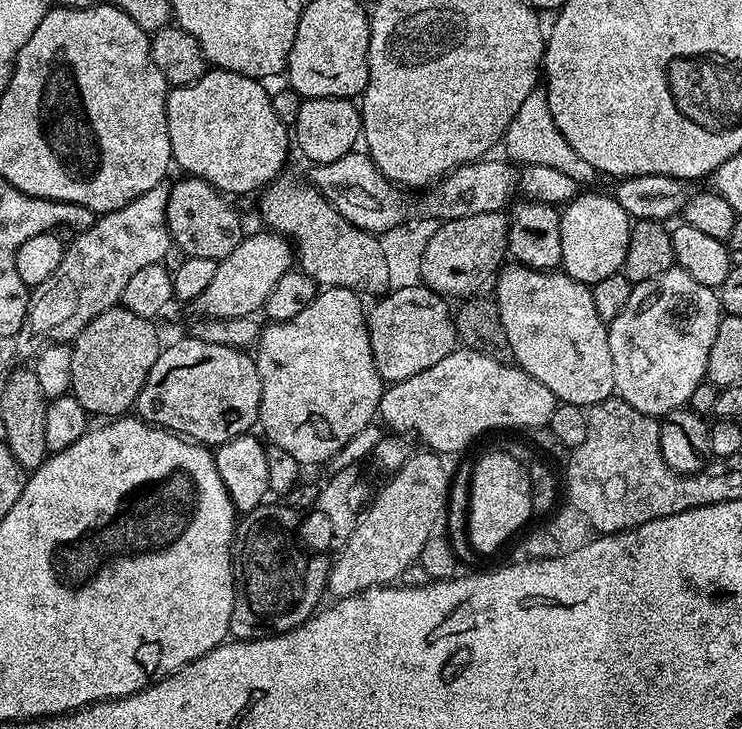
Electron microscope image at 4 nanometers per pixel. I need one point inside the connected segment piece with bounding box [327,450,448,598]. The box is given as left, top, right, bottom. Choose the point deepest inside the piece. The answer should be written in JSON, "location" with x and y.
{"location":[389,535]}

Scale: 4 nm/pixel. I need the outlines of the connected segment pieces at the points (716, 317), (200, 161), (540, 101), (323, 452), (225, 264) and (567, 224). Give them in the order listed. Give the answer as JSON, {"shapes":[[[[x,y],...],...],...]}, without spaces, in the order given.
{"shapes":[[[[673,266],[666,274],[650,278],[635,285],[630,294],[630,302],[618,318],[608,324],[610,358],[614,362],[614,382],[619,399],[624,400],[634,410],[657,418],[685,407],[691,395],[706,380],[706,362],[710,358],[710,346],[714,346],[714,334],[722,319],[720,297],[717,289],[694,282],[686,270]]],[[[213,67],[205,72],[202,78],[198,78],[198,82],[190,86],[172,88],[168,93],[166,122],[170,130],[170,150],[175,167],[189,172],[184,173],[189,177],[197,176],[198,179],[205,180],[208,183],[205,185],[221,194],[233,192],[236,196],[244,196],[247,192],[256,194],[267,188],[285,171],[288,144],[290,148],[290,128],[280,121],[280,116],[264,87],[261,81],[249,76]]],[[[537,90],[518,106],[518,114],[514,114],[514,122],[510,122],[508,129],[504,131],[502,141],[503,155],[509,161],[517,165],[533,164],[534,166],[550,166],[553,170],[558,170],[561,174],[567,174],[569,178],[574,178],[577,186],[588,186],[592,179],[598,176],[594,166],[586,162],[586,158],[581,158],[578,150],[562,138],[562,130],[554,126],[554,114],[550,114],[550,102],[548,101],[547,91]]],[[[324,288],[317,291],[316,297],[310,302],[310,306],[306,306],[306,310],[302,310],[302,314],[290,318],[287,322],[269,323],[261,331],[260,338],[254,345],[254,359],[258,370],[258,378],[260,379],[259,427],[264,427],[265,433],[263,432],[263,435],[271,443],[278,445],[282,450],[286,450],[286,454],[292,455],[301,466],[308,466],[308,464],[327,465],[332,457],[338,454],[338,450],[342,450],[342,446],[346,446],[346,442],[350,442],[350,438],[354,438],[354,434],[366,430],[366,426],[377,419],[380,411],[380,399],[384,393],[386,382],[378,374],[378,370],[372,361],[366,304],[364,308],[363,302],[356,296],[359,295],[350,288]]],[[[259,230],[253,236],[245,235],[230,254],[219,261],[214,270],[214,278],[206,290],[194,302],[199,315],[214,320],[252,316],[263,309],[266,294],[274,290],[278,278],[286,274],[294,264],[294,249],[289,237],[267,230]]],[[[581,191],[563,205],[560,212],[562,230],[562,271],[570,278],[586,285],[602,282],[610,274],[621,271],[626,258],[626,246],[630,246],[630,230],[633,221],[622,210],[615,195],[603,196],[600,192]]]]}

